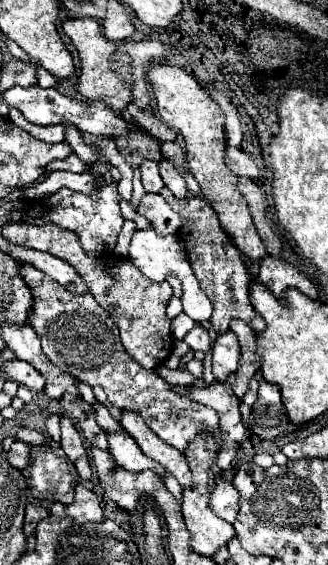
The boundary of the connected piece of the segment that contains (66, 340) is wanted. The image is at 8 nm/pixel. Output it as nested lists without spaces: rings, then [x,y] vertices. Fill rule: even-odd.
[[[24,263],[20,269],[24,281],[34,293],[30,325],[42,339],[42,349],[54,365],[90,387],[100,385],[112,405],[138,413],[162,441],[182,453],[198,433],[212,433],[216,437],[222,435],[214,409],[196,403],[188,393],[176,393],[158,373],[154,375],[154,371],[142,369],[142,365],[126,353],[118,327],[90,292],[72,295],[54,279],[34,269],[34,265]]]

